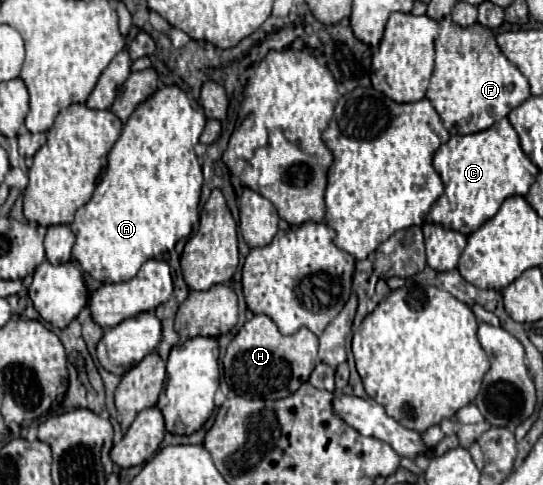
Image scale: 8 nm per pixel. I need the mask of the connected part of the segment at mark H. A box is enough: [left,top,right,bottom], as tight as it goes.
[224,315,318,399]

